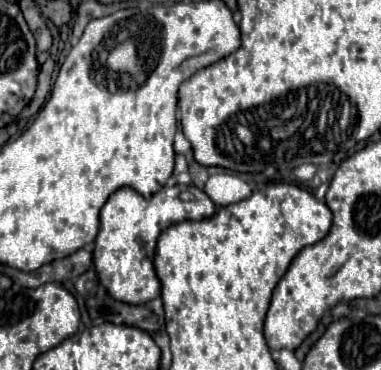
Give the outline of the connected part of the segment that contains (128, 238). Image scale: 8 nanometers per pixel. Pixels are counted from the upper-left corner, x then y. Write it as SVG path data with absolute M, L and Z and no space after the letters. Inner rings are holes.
M180 184L164 186L146 200L132 188L120 188L108 198L104 208L100 210L100 232L96 236L96 246L92 254L100 284L110 292L114 300L126 304L144 304L158 298L160 280L154 268L154 248L160 232L174 222L182 222L184 218L200 220L216 214L214 202L206 194L202 194L202 190L194 188L196 200L182 200L182 190L184 188Z

